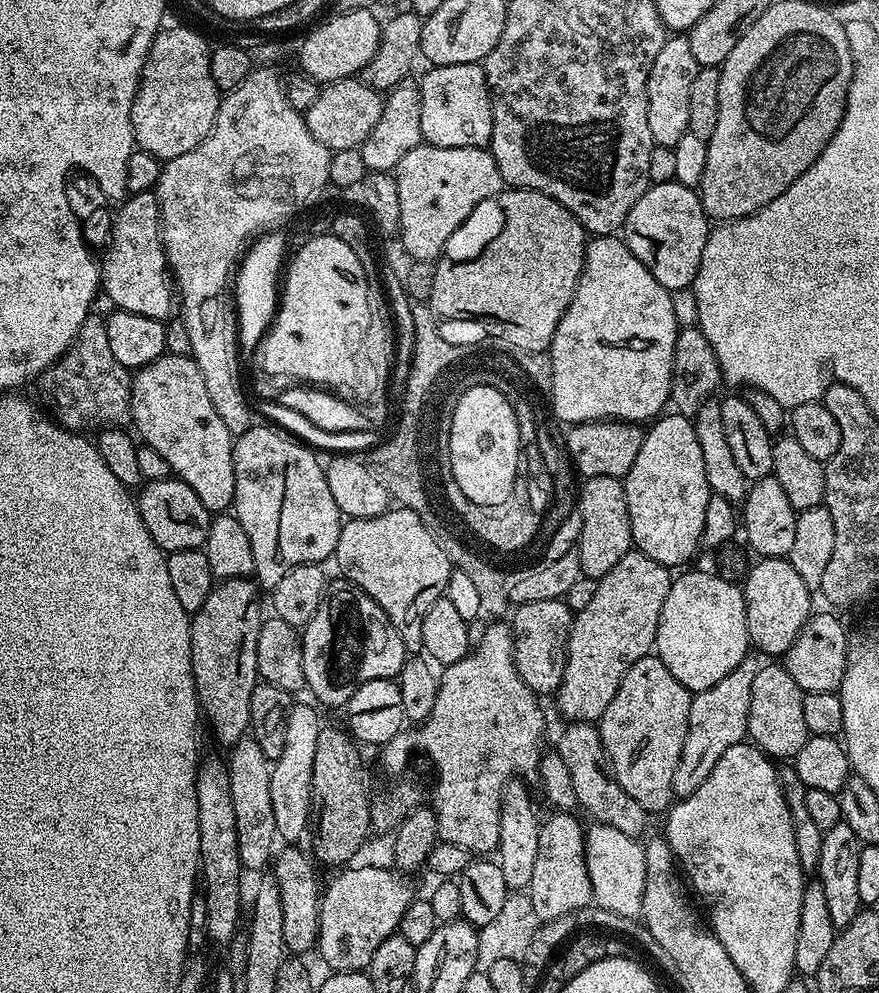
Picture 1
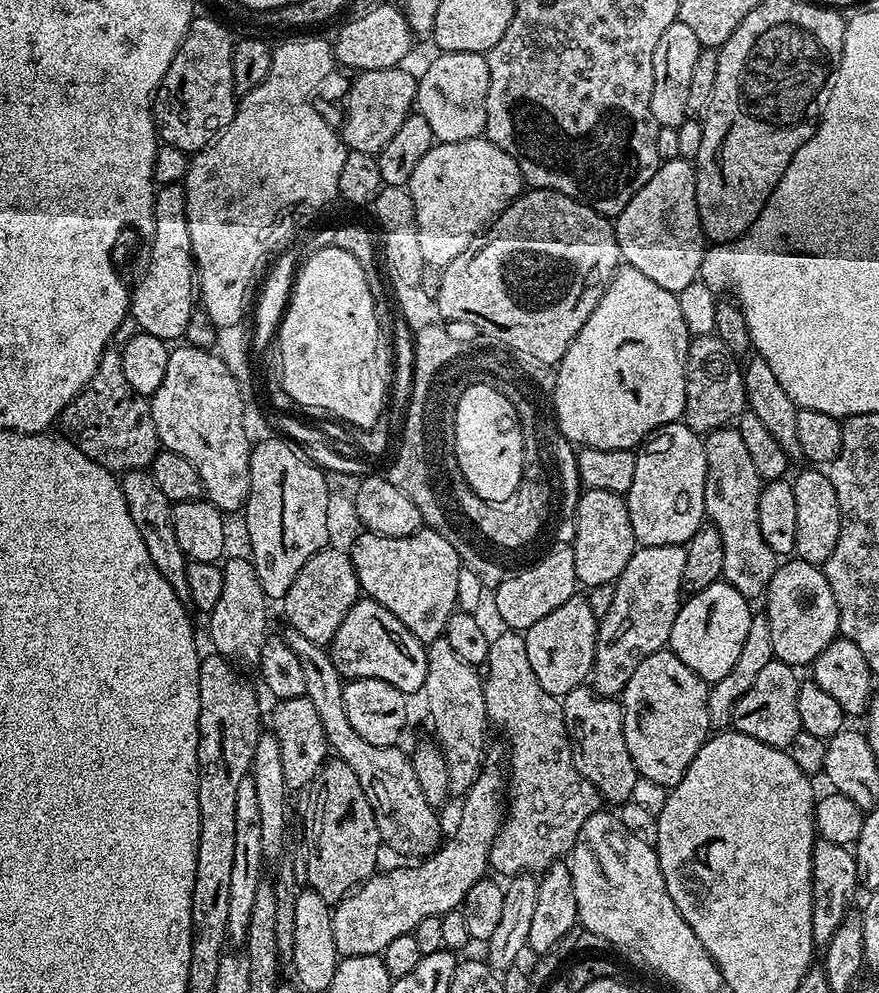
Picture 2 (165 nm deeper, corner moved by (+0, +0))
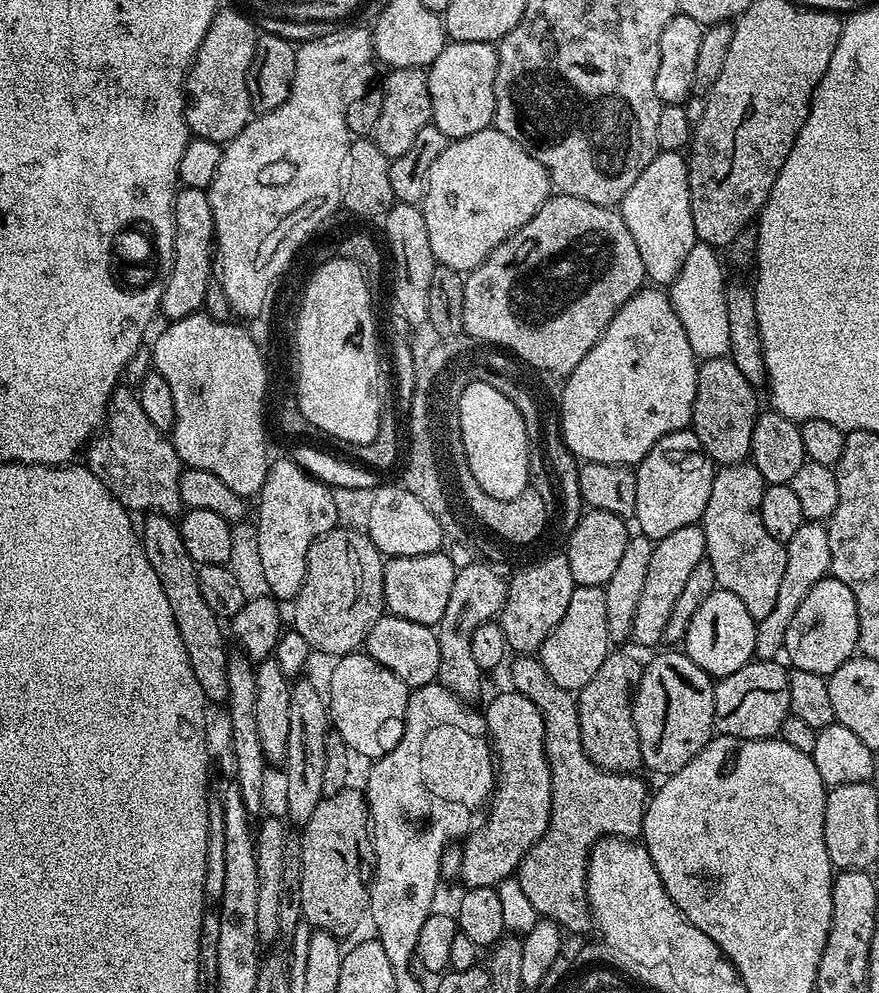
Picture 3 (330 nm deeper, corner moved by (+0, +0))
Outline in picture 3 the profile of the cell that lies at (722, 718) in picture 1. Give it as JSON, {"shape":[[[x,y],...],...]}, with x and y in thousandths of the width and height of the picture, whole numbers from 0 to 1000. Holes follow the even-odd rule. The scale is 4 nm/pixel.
{"shape":[[[916,526],[908,530],[903,542],[892,548],[894,554],[894,578],[890,578],[890,586],[885,590],[885,603],[873,622],[867,622],[860,629],[860,659],[862,665],[883,665],[892,656],[892,639],[899,634],[899,625],[908,610],[912,610],[912,602],[922,598],[922,594],[944,576],[944,542],[941,531],[933,526]]]}

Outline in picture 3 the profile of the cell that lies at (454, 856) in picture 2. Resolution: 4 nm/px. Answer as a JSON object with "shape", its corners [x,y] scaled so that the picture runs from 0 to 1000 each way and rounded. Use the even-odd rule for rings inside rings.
{"shape":[[[577,695],[569,697],[555,709],[555,714],[549,714],[548,720],[553,730],[553,741],[557,746],[562,758],[562,772],[564,774],[564,789],[560,796],[557,809],[553,818],[556,818],[555,827],[546,835],[538,837],[527,847],[528,872],[526,889],[529,895],[534,894],[564,894],[570,886],[577,886],[590,874],[594,864],[621,840],[623,829],[628,823],[628,784],[626,771],[619,754],[619,724],[593,697]]]}

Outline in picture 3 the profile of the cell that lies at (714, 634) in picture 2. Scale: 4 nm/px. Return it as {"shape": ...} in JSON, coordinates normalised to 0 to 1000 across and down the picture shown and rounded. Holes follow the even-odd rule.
{"shape":[[[816,591],[815,595],[794,610],[794,618],[785,622],[785,630],[776,646],[777,656],[811,683],[829,681],[835,675],[844,675],[860,659],[861,624],[853,622],[849,610],[835,598],[825,592]]]}

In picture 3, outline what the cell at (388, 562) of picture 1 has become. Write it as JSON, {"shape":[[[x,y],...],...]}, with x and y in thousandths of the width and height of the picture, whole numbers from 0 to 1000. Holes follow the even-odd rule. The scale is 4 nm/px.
{"shape":[[[502,554],[474,560],[447,560],[437,570],[437,611],[453,622],[462,622],[466,626],[499,629],[503,618],[507,618],[507,606],[512,606],[512,594],[516,594],[516,582],[521,573],[510,561],[509,555]]]}

